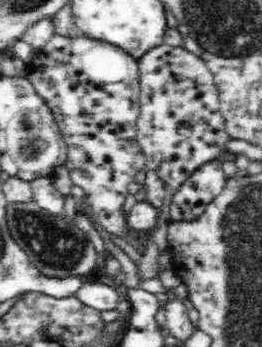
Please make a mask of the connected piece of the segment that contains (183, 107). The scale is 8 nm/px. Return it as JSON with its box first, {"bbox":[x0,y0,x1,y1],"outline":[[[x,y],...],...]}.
{"bbox":[136,42,231,190],"outline":[[[161,42],[145,50],[145,54],[136,60],[140,86],[140,117],[136,124],[136,139],[146,156],[145,168],[155,171],[165,185],[176,190],[197,167],[227,155],[226,143],[231,138],[225,130],[225,119],[220,111],[218,88],[207,63],[185,47],[175,48]]]}

